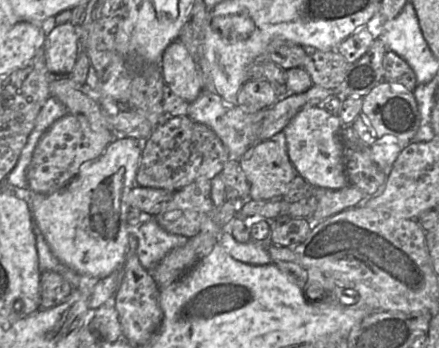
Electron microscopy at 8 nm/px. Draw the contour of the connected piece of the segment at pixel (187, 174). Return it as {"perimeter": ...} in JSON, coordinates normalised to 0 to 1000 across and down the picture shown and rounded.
{"perimeter":[[[428,330],[378,333],[328,405],[310,523],[326,537],[401,549],[451,511],[483,517],[524,451],[506,402],[472,359]]]}

